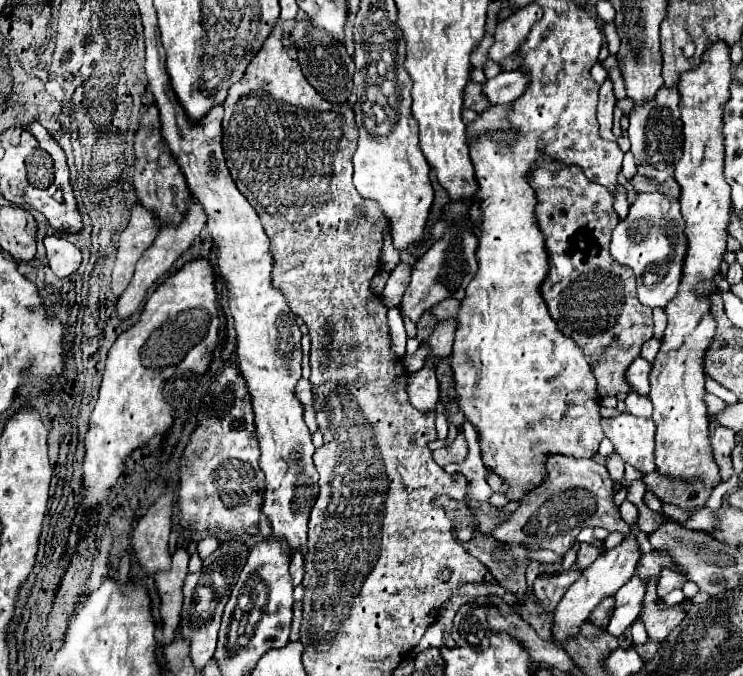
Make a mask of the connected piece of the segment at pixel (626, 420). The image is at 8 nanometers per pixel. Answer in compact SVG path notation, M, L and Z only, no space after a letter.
M620 413L616 417L602 419L604 435L614 443L614 451L624 463L632 465L640 473L654 473L654 431L652 419Z

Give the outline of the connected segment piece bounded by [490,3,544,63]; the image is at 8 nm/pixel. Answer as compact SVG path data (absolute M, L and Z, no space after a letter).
M530 3L522 9L518 9L514 15L498 23L496 27L496 41L490 49L490 59L496 63L502 63L508 55L516 53L522 43L526 41L526 35L530 33L530 27L542 19L542 7L538 3Z

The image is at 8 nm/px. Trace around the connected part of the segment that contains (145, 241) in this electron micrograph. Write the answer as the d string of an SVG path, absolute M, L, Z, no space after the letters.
M134 205L130 223L120 235L120 247L118 247L116 263L112 269L110 291L116 299L122 295L122 291L130 283L136 261L150 247L150 243L156 239L156 235L158 235L158 221L154 221L154 217L150 217L148 209L144 209L142 205Z

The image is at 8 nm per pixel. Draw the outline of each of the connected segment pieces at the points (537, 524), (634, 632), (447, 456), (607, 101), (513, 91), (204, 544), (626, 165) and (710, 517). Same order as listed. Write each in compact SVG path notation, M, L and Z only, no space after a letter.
M548 455L548 483L528 493L520 507L498 525L494 537L502 543L542 547L564 555L576 541L582 527L604 527L608 531L626 533L628 525L620 519L618 507L612 503L612 479L604 465L594 459L574 459L568 455Z
M639 619L632 624L631 635L634 643L645 643L648 640L643 622Z
M460 433L456 441L450 447L442 447L434 451L434 461L438 465L448 465L448 463L462 463L468 457L468 443L466 437Z
M606 79L600 87L600 101L598 101L598 123L600 123L600 137L606 141L616 141L612 133L612 111L614 111L616 99L612 95L612 81Z
M518 69L518 71L502 71L494 79L488 79L482 85L482 89L488 95L490 103L498 105L498 103L512 103L518 97L522 97L528 83L530 83L530 75L522 73L522 69Z
M211 535L201 540L197 545L197 552L204 560L211 555L219 547L218 538L216 535Z
M630 151L624 154L622 172L628 181L637 173L637 166Z
M704 507L684 522L684 526L688 529L701 529L712 532L716 521L717 518L714 513L709 511L709 508Z

